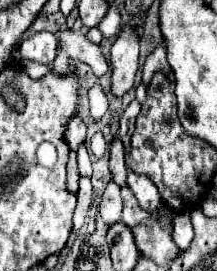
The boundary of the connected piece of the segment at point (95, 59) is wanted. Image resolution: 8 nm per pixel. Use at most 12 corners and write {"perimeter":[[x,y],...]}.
{"perimeter":[[73,31],[61,33],[59,77],[69,59],[83,61],[97,77],[109,71],[101,49]]}

